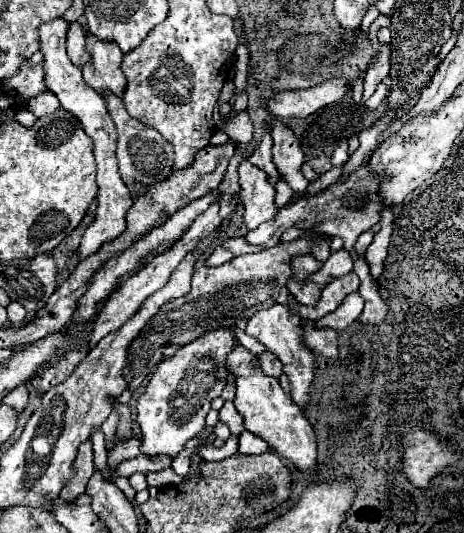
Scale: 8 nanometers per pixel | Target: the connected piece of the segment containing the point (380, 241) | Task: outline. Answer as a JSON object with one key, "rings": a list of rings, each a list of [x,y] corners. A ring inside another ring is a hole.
{"rings":[[[392,206],[390,208],[384,208],[382,210],[382,218],[380,218],[380,232],[374,234],[374,240],[372,244],[368,246],[366,250],[366,262],[370,264],[370,276],[374,278],[374,282],[380,280],[382,272],[384,272],[384,258],[388,254],[388,246],[390,246],[390,236],[392,236],[392,222],[394,222],[394,210]]]}

